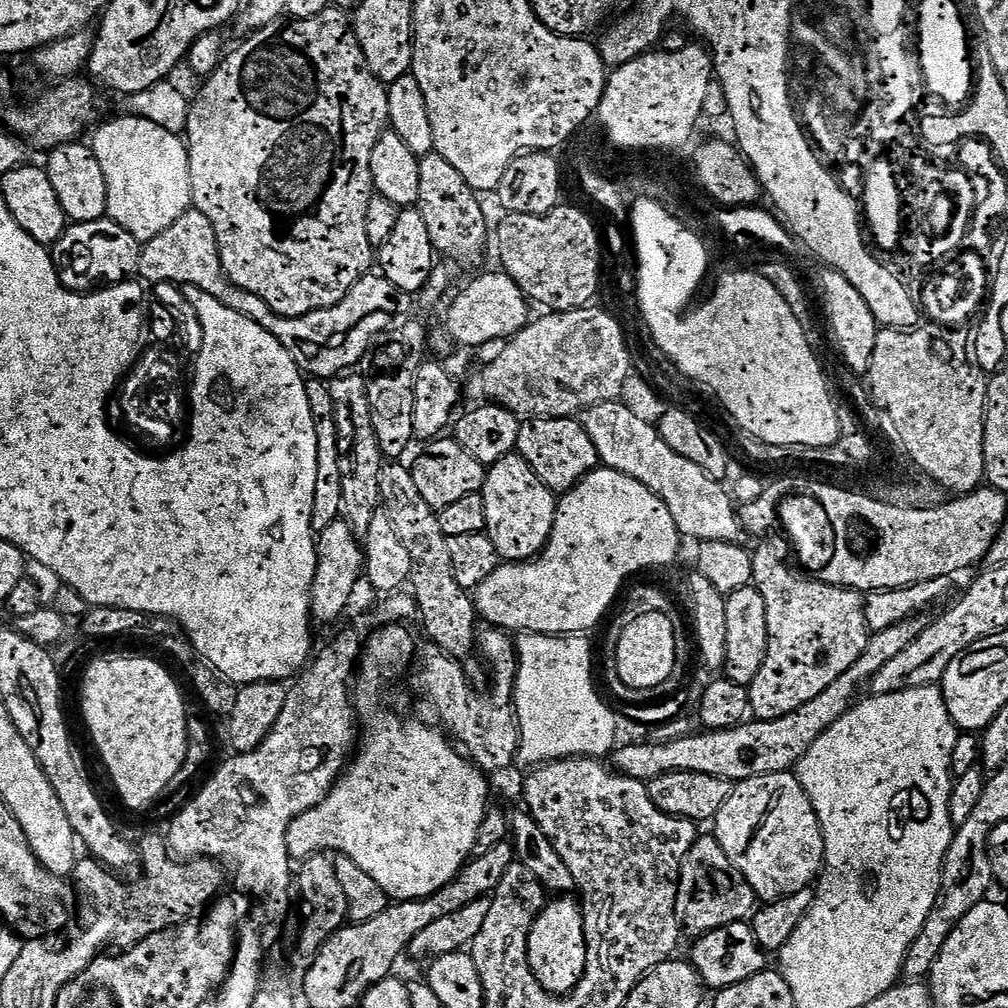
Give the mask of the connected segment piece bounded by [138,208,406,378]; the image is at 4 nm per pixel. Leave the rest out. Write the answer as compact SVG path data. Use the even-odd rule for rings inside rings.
M189 209L187 214L174 226L167 228L158 238L145 243L141 249L139 277L148 284L173 283L177 286L193 284L206 294L218 298L226 306L236 308L238 314L258 322L294 358L301 373L312 378L335 378L347 373L364 355L372 344L372 332L380 332L392 324L406 300L405 293L399 292L387 278L379 274L365 274L346 294L342 302L332 308L323 308L305 316L278 316L262 298L253 292L239 291L235 284L224 275L216 245L214 228L206 214Z

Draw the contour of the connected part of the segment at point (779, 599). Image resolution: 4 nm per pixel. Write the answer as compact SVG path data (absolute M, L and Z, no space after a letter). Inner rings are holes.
M776 568L772 576L752 576L752 584L758 580L760 584L755 588L762 594L766 604L768 649L765 651L764 667L758 670L757 677L747 687L749 709L757 720L777 720L818 698L818 694L822 694L838 677L846 674L846 670L850 670L850 666L854 666L854 662L858 662L866 650L870 629L864 613L865 597L851 588L824 584L796 570L792 575L784 576L780 568Z

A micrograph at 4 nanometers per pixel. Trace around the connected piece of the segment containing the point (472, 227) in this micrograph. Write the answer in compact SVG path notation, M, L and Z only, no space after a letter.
M438 155L421 156L418 170L420 183L420 203L418 211L426 218L426 230L430 230L430 242L433 249L441 257L449 256L456 264L465 264L472 268L484 260L484 251L490 248L490 224L484 217L484 208L480 205L481 197L446 162L446 158Z

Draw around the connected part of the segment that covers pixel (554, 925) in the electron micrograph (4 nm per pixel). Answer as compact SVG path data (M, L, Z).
M574 899L556 900L545 903L543 911L535 917L532 930L529 934L529 965L538 982L546 991L555 994L572 993L584 977L584 969L587 966L587 940L584 937L584 918L581 905Z

